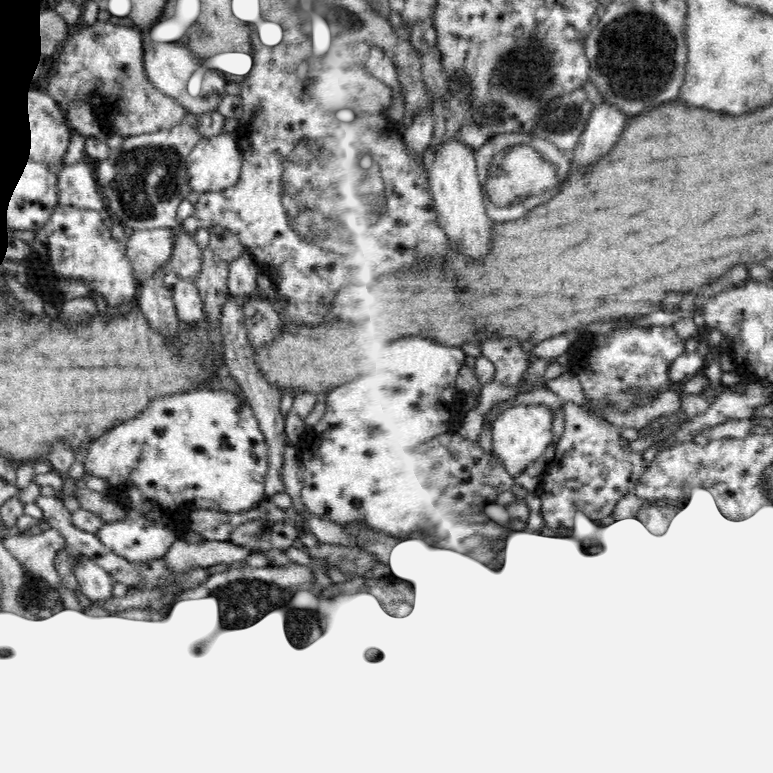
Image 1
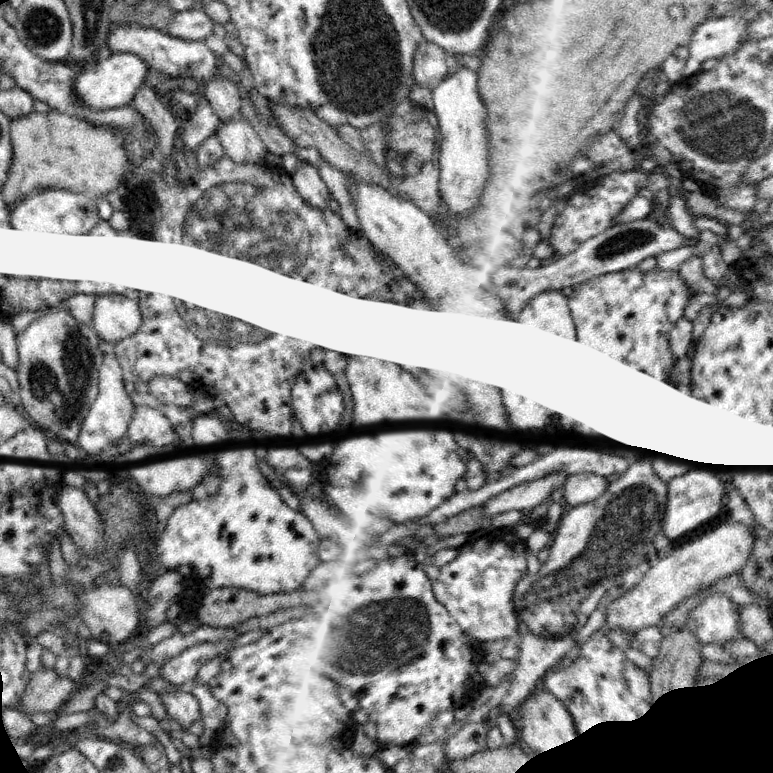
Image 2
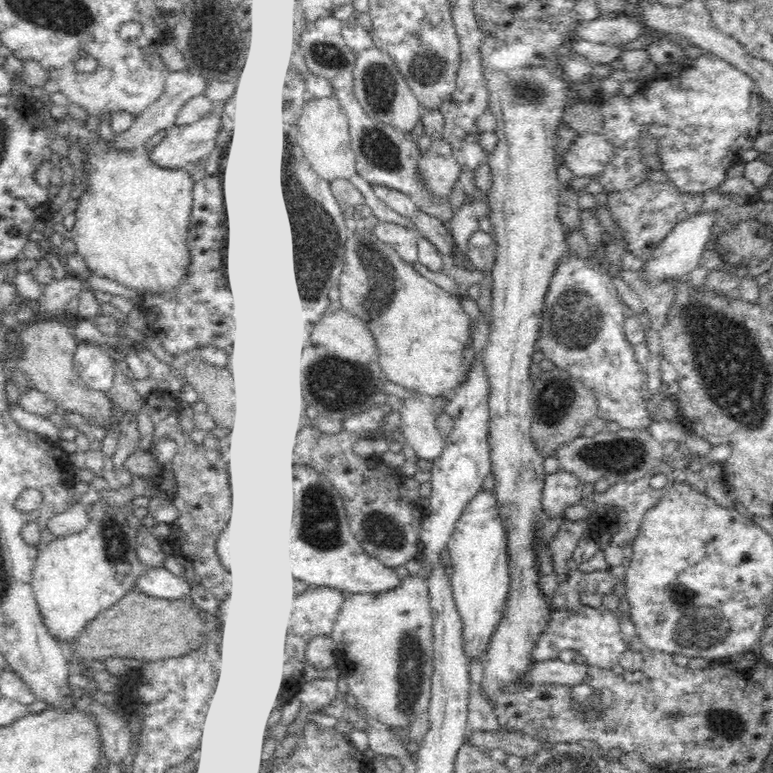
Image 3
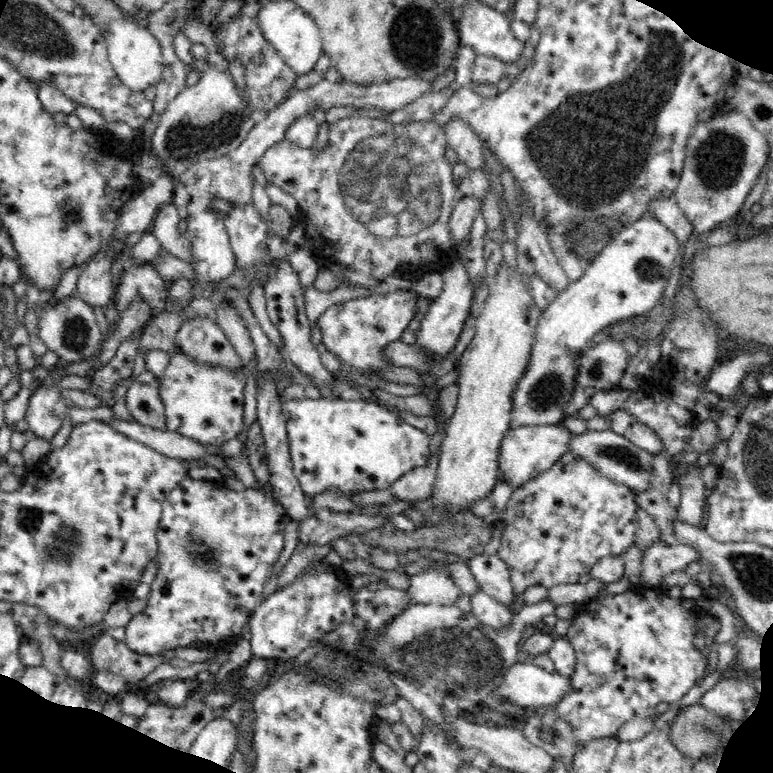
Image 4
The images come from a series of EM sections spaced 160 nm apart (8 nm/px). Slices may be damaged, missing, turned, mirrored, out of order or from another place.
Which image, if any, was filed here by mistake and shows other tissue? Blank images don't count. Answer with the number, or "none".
3

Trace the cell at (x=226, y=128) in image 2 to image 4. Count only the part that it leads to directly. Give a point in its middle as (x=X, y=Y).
(x=459, y=135)

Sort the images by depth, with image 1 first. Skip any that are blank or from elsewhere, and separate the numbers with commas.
1, 2, 4

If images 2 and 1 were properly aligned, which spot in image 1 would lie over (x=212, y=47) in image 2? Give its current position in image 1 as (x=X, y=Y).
(x=392, y=4)

